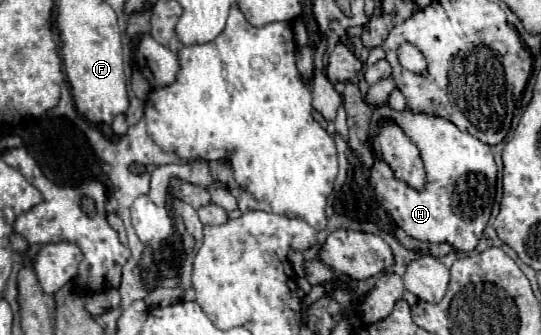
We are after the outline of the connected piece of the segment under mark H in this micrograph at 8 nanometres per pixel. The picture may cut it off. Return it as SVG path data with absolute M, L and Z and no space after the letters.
M388 105L374 111L372 121L370 121L370 137L378 133L378 129L380 129L380 125L384 121L396 121L404 129L404 133L420 149L420 155L422 155L422 161L424 161L424 167L426 167L426 187L424 187L424 191L416 191L416 189L408 187L406 183L398 181L394 177L392 169L384 161L374 163L372 175L370 175L370 185L374 187L376 199L386 209L388 217L394 219L398 227L402 227L410 237L414 237L418 241L428 241L428 243L446 241L458 251L472 251L478 245L478 239L482 237L482 231L484 231L484 227L486 227L486 223L490 219L490 211L492 211L492 203L494 203L494 195L496 195L498 167L494 163L490 147L486 143L480 143L480 139L476 139L474 135L468 135L468 133L460 131L454 123L450 123L444 117L426 115L426 113L414 115L408 109L398 113L398 111L390 109Z

